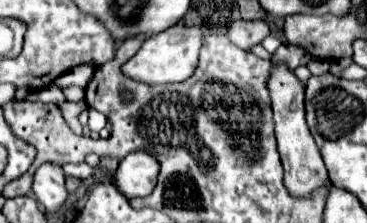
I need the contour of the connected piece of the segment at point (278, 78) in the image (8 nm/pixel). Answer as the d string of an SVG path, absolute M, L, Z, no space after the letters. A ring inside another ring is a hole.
M273 66L267 88L271 92L271 104L273 104L275 138L277 138L281 162L285 168L285 178L283 178L285 188L289 188L289 194L293 194L295 198L309 198L319 188L325 188L329 184L329 178L327 178L325 162L305 122L305 106L303 106L305 84L299 82L297 76L285 66Z

